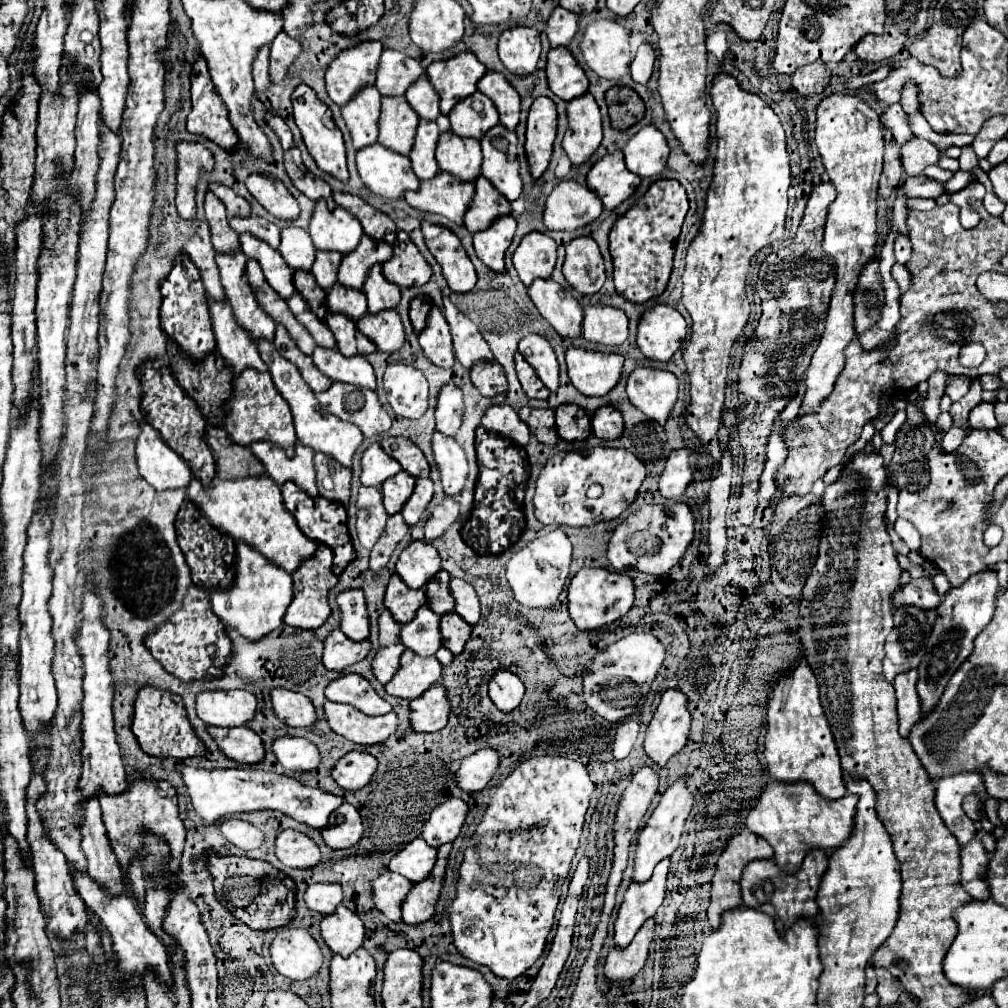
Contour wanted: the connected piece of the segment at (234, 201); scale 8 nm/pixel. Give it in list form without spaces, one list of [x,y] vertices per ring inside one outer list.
[[[211,183],[209,189],[211,189],[213,195],[219,197],[219,199],[223,201],[223,205],[227,207],[227,217],[249,217],[249,215],[251,215],[249,203],[247,203],[243,197],[235,195],[231,189],[221,187],[221,185],[215,185],[215,183]]]

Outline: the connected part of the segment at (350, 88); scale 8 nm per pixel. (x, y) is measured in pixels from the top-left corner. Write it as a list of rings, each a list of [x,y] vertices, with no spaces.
[[[365,41],[339,53],[325,73],[327,93],[339,105],[347,105],[363,87],[375,83],[375,71],[383,53],[379,41]]]

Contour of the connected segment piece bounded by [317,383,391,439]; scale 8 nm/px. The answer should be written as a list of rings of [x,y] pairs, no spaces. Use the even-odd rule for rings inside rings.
[[[333,383],[327,391],[319,393],[317,399],[325,411],[357,425],[367,439],[387,433],[391,427],[391,417],[381,407],[375,391],[349,383]]]

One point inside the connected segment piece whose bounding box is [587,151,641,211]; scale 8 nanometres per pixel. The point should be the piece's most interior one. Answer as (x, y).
(612, 181)

